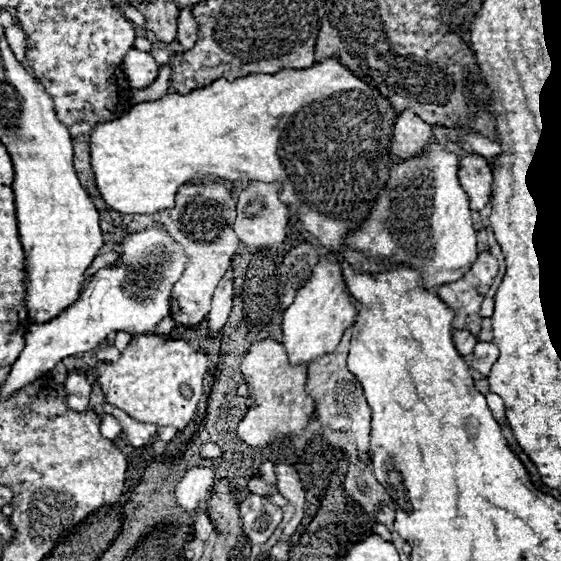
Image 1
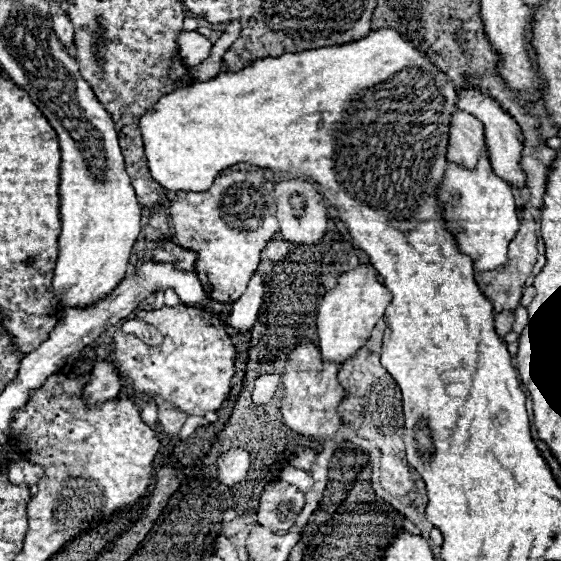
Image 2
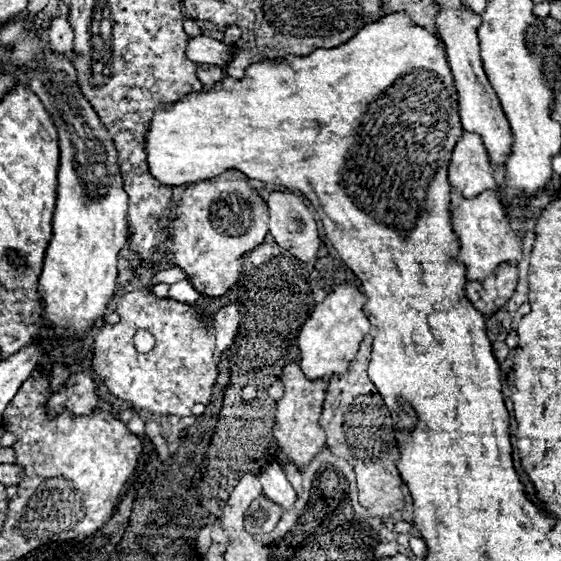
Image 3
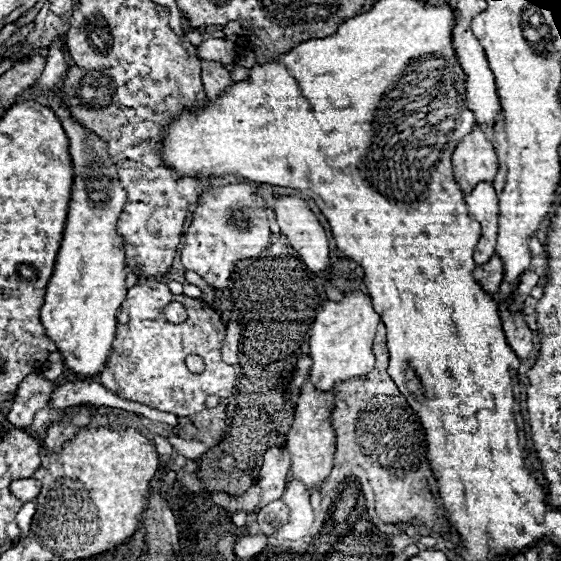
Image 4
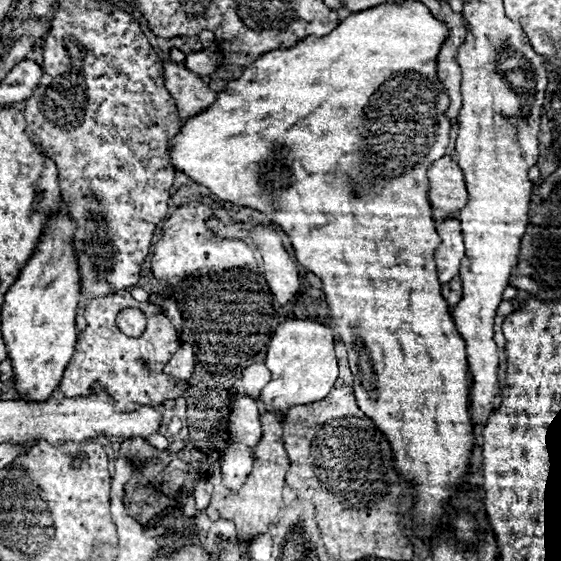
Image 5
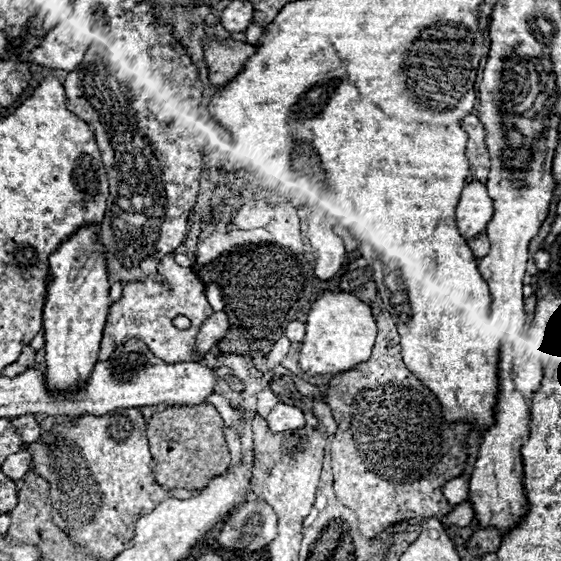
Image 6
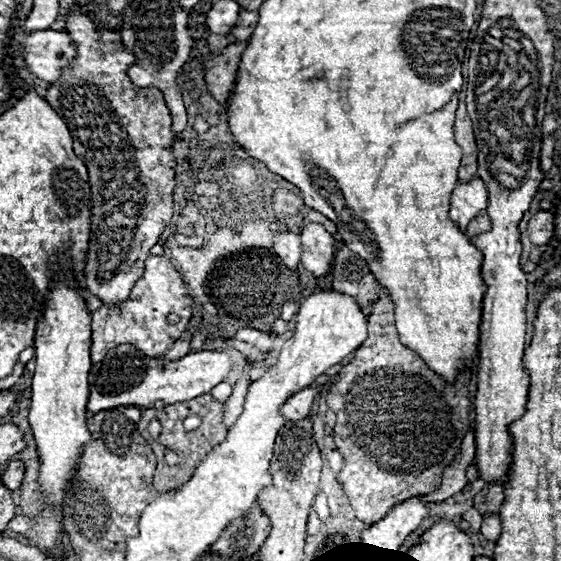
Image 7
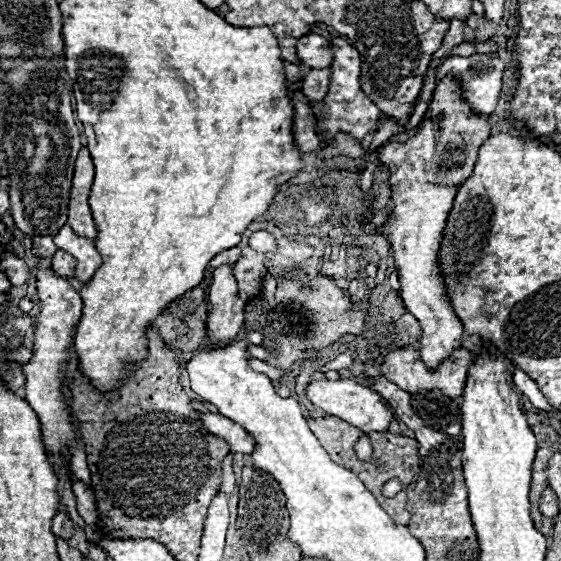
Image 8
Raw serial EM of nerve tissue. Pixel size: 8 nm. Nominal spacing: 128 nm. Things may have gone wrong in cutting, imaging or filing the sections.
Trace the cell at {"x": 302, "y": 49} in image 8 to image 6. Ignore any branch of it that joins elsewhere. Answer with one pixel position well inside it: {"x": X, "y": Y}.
{"x": 239, "y": 15}

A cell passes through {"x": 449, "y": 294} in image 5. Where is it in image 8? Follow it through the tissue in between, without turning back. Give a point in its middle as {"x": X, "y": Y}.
{"x": 63, "y": 264}

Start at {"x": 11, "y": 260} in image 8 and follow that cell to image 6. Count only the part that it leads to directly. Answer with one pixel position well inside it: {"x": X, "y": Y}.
{"x": 542, "y": 259}

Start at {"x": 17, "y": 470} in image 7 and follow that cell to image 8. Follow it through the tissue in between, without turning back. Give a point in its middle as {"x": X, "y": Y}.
{"x": 548, "y": 502}

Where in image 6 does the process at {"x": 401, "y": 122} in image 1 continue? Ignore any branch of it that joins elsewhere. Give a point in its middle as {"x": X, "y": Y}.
{"x": 476, "y": 152}

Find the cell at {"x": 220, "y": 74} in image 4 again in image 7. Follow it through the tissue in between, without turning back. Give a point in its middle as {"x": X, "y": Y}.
{"x": 221, "y": 71}

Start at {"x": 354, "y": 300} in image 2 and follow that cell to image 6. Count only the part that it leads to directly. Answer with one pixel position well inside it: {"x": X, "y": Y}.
{"x": 341, "y": 331}

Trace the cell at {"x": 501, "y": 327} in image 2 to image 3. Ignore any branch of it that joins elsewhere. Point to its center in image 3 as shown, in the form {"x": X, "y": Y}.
{"x": 500, "y": 325}

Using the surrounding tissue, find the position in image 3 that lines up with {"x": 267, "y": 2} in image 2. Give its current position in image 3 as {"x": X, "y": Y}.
{"x": 270, "y": 5}

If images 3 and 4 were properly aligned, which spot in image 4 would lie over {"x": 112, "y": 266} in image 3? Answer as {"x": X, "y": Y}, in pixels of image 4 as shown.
{"x": 121, "y": 269}

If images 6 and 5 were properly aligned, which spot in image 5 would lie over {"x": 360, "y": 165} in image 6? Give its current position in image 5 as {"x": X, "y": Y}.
{"x": 333, "y": 210}

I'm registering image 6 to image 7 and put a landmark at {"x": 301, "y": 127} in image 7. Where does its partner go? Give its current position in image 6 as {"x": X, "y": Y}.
{"x": 311, "y": 133}

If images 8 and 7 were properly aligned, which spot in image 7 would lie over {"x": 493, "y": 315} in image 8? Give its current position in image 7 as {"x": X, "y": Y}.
{"x": 57, "y": 287}

